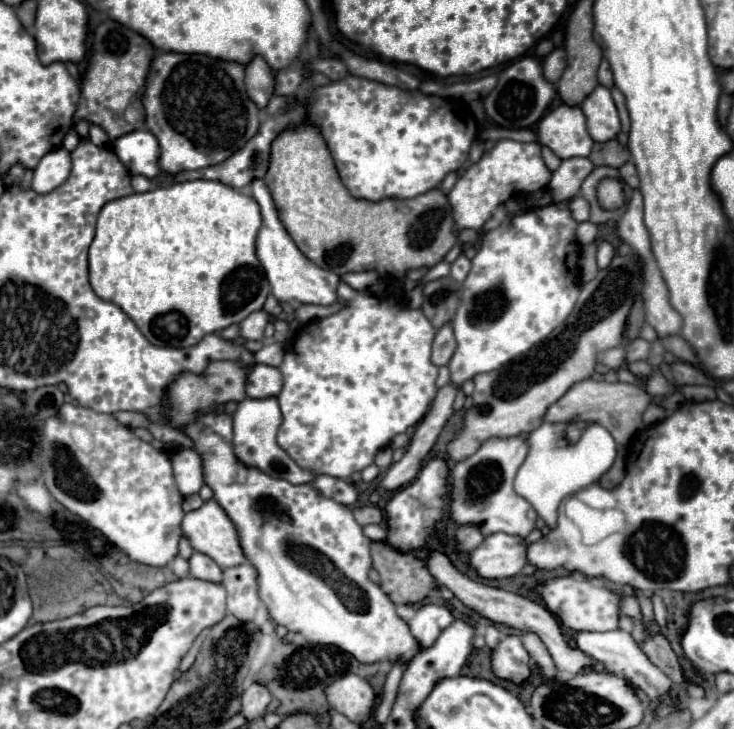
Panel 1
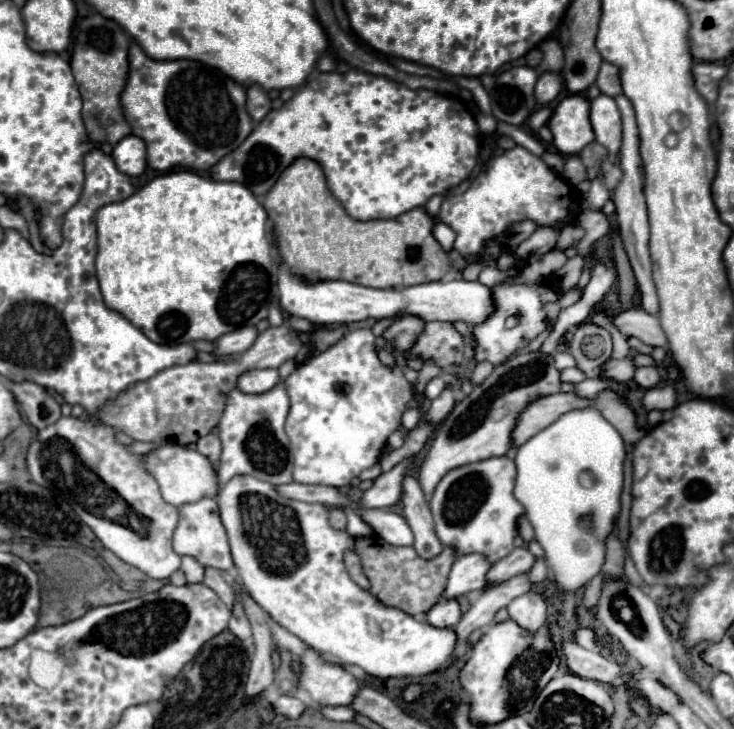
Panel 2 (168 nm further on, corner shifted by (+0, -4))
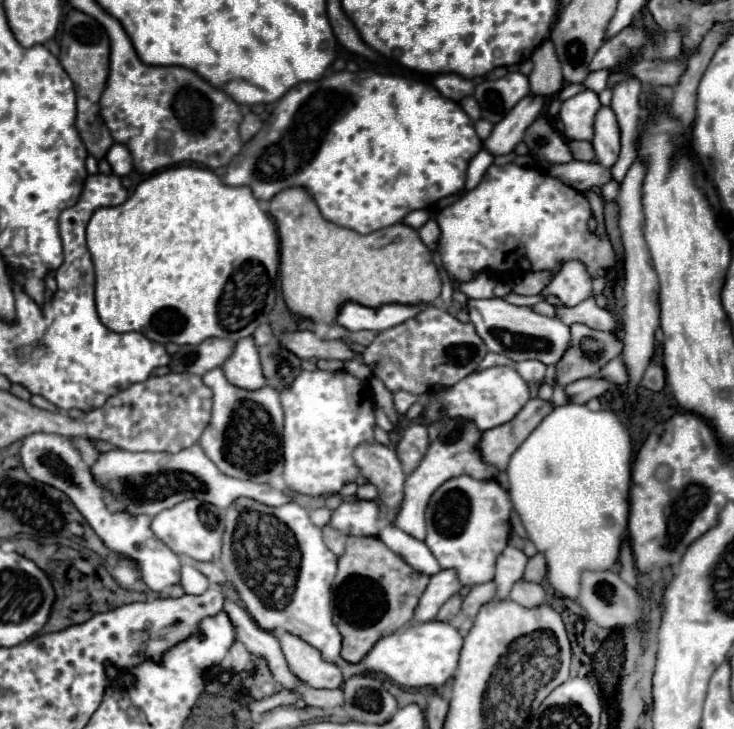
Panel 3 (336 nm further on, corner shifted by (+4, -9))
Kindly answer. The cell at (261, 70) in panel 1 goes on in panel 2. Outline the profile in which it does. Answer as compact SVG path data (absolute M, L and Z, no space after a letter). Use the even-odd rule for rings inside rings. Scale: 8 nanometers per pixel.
M250 85L246 89L248 101L246 101L246 109L250 113L250 117L254 121L262 121L266 117L266 113L270 111L270 99L268 93L260 87L260 85Z

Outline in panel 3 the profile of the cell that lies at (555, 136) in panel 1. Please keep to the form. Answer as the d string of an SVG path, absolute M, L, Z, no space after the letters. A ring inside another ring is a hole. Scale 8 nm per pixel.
M582 90L576 96L564 100L560 108L560 120L564 122L566 136L574 140L592 140L594 116L600 106L602 104L594 90Z

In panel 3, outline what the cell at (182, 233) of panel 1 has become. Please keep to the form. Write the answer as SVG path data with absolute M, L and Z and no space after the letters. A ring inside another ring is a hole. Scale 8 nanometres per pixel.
M174 166L153 173L138 184L134 194L120 206L98 208L88 222L88 252L92 256L96 272L96 306L100 320L114 332L142 332L146 338L158 344L200 344L206 338L228 338L238 342L240 338L252 336L252 332L266 322L268 312L274 306L274 284L278 274L278 232L272 218L258 206L250 188L228 186L208 168L200 166Z

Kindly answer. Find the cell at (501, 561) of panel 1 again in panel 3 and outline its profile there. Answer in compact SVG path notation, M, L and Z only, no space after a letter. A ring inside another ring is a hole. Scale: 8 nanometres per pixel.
M442 570L434 574L418 600L418 608L414 610L412 622L430 622L436 620L440 606L460 590L460 582L454 570Z

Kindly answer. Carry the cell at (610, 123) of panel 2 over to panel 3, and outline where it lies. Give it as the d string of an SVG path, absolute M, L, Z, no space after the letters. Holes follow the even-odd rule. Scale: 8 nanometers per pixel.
M602 106L598 110L592 146L596 152L596 160L604 168L612 168L616 164L618 154L620 154L620 128L618 128L618 120L616 120L612 108Z

